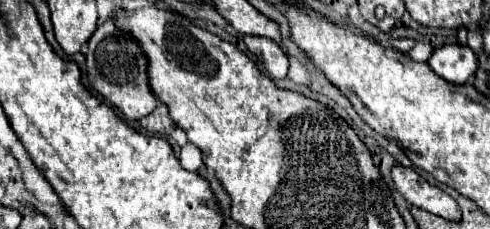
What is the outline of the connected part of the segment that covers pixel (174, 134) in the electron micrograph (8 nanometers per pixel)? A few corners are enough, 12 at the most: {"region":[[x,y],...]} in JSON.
{"region":[[160,103],[140,121],[152,135],[162,135],[180,147],[188,143],[186,133],[172,123],[168,107]]}

